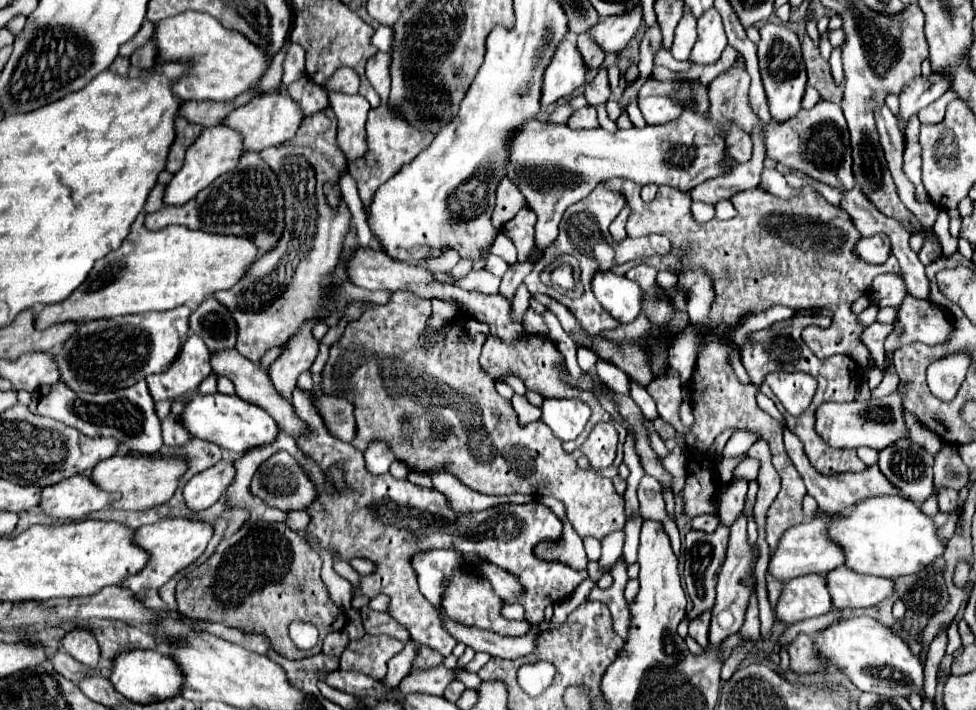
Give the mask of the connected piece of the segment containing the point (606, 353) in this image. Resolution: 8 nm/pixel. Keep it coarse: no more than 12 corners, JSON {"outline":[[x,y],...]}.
{"outline":[[600,336],[586,344],[604,360],[648,386],[654,376],[638,346],[614,346]]}

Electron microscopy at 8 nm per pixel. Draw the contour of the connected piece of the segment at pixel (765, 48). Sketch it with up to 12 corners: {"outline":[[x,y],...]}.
{"outline":[[760,26],[758,60],[770,114],[798,114],[806,88],[800,40]]}

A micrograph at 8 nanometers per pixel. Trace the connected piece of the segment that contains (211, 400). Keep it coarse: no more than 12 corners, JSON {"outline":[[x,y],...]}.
{"outline":[[196,394],[192,436],[242,456],[272,444],[278,424],[238,396]]}

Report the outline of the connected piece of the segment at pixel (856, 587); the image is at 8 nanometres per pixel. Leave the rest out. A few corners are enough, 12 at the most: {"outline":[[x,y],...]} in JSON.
{"outline":[[826,574],[838,610],[868,608],[894,594],[894,580],[856,574]]}

